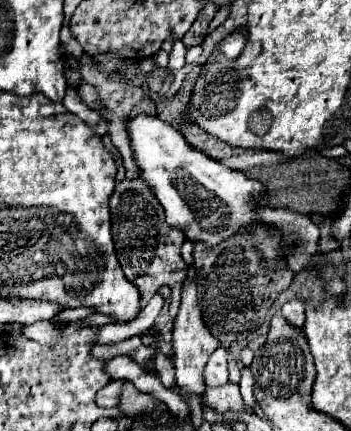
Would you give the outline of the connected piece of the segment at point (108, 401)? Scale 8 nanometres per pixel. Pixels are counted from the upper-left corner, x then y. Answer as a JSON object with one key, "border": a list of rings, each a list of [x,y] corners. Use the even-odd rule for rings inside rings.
{"border":[[[124,379],[113,380],[110,384],[99,390],[95,399],[97,406],[103,408],[116,406],[122,393],[122,385],[124,381]]]}

